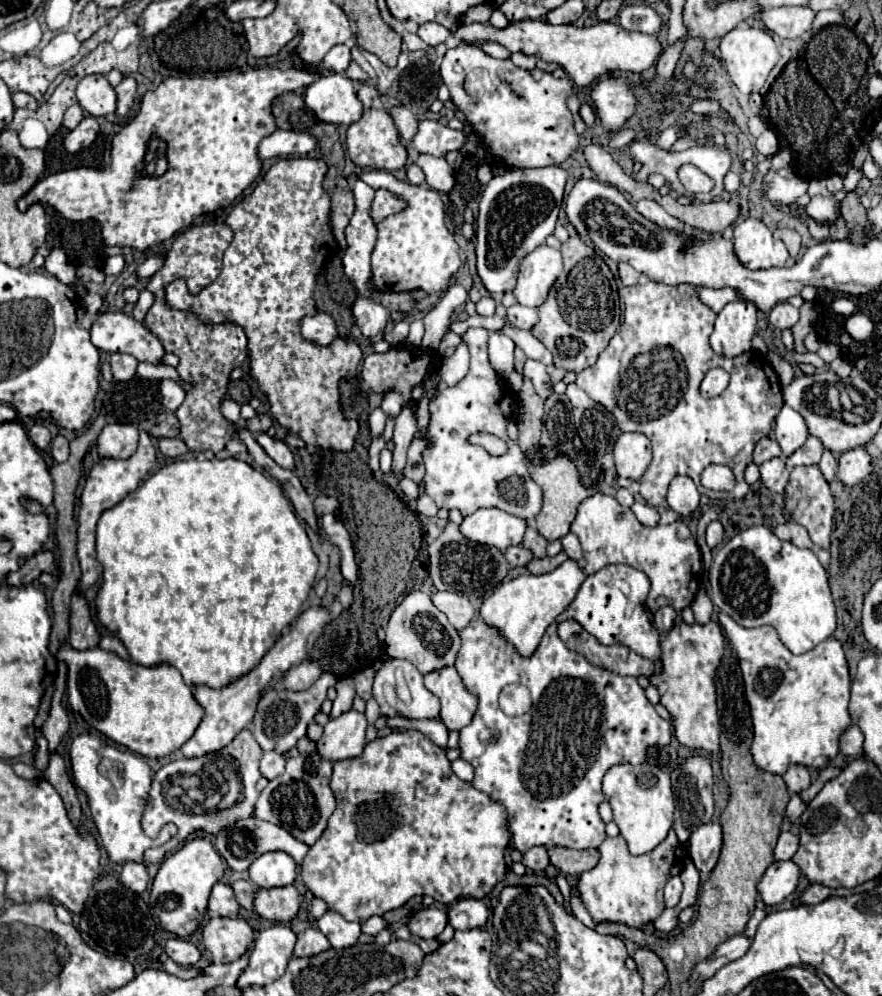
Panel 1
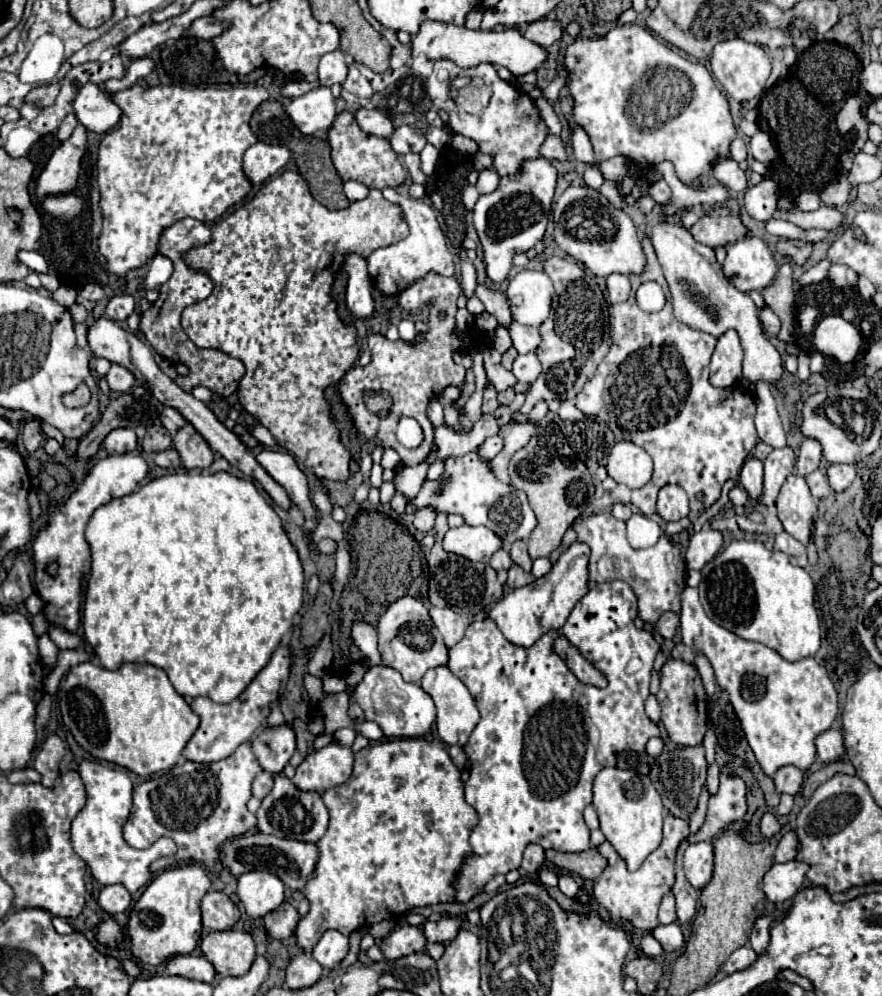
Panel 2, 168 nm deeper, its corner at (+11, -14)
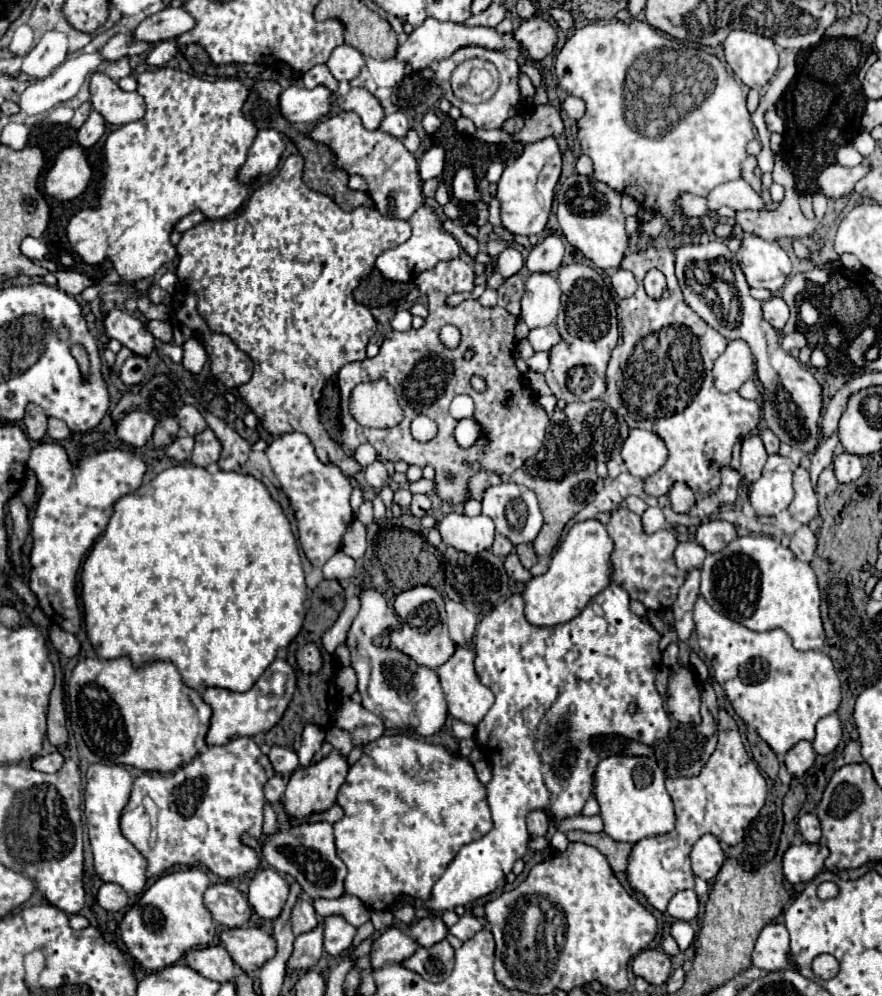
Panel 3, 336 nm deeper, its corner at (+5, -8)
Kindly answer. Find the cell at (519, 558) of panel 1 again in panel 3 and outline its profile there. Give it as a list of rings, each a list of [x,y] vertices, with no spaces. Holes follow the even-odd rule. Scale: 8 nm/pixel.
[[[496,534],[494,544],[492,544],[492,552],[494,552],[496,556],[500,556],[500,558],[506,558],[512,550],[514,550],[514,544],[512,544],[508,538],[504,538],[502,534]]]

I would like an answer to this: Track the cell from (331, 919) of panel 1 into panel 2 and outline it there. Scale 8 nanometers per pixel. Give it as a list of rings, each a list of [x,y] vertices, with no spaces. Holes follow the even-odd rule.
[[[326,930],[312,948],[312,956],[328,970],[340,964],[346,958],[346,954],[348,954],[348,936],[336,930]]]

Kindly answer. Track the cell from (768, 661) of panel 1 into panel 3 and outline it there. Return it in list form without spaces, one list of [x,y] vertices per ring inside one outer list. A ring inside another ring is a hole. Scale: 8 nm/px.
[[[700,596],[694,608],[696,636],[702,652],[706,654],[706,662],[714,668],[716,682],[724,688],[734,712],[750,724],[758,736],[778,754],[784,756],[794,744],[800,740],[814,740],[814,726],[822,716],[832,714],[840,704],[840,680],[836,676],[832,660],[818,650],[796,650],[792,646],[790,636],[782,628],[774,628],[768,632],[754,632],[744,628],[742,624],[714,612],[706,600]]]

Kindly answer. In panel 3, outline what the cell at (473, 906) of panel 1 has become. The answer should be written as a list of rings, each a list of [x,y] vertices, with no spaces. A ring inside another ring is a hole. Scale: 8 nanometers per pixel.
[[[422,918],[422,920],[416,920],[412,926],[410,926],[410,936],[412,940],[416,940],[418,946],[424,946],[424,948],[430,948],[432,944],[438,944],[440,940],[446,938],[448,934],[448,928],[446,924],[440,920],[440,918]]]

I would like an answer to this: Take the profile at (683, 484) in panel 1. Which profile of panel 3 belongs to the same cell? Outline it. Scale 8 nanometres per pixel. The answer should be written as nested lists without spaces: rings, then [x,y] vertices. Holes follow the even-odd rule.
[[[674,484],[672,490],[668,492],[670,496],[670,502],[672,502],[672,508],[676,512],[688,512],[692,506],[694,506],[694,492],[686,486],[686,484]]]

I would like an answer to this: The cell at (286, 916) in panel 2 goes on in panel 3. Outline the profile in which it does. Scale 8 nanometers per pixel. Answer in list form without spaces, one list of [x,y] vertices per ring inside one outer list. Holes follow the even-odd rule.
[[[302,898],[296,902],[294,910],[292,910],[292,930],[296,936],[310,932],[312,928],[316,928],[320,922],[320,918],[316,916],[316,910],[312,906],[312,902],[304,902]]]

